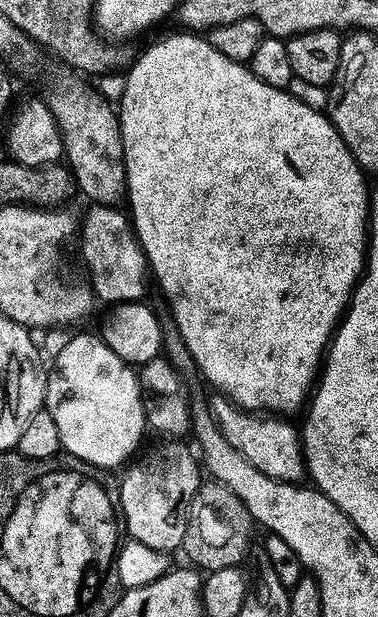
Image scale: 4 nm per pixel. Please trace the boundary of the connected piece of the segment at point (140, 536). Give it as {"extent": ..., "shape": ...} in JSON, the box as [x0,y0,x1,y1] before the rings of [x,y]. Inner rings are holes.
{"extent":[118,442,202,553],"shape":[[[187,442],[161,443],[164,444],[153,451],[145,450],[123,472],[125,475],[120,479],[121,499],[118,507],[122,512],[122,523],[127,534],[128,531],[132,534],[129,535],[131,542],[146,545],[146,549],[173,553],[172,551],[179,552],[186,541],[188,513],[202,486],[202,467],[193,448],[187,447]]]}

